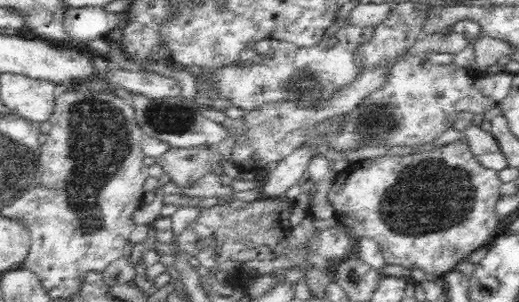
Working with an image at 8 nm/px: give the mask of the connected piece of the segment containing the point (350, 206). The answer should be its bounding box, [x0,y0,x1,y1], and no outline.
[328,142,502,276]

